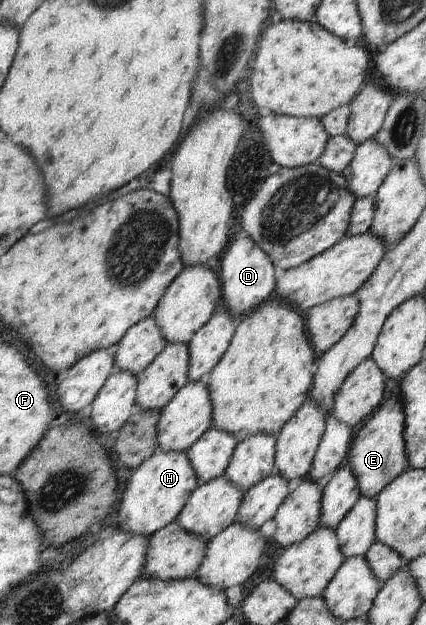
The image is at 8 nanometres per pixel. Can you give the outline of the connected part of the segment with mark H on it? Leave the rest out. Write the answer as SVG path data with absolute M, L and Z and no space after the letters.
M158 451L132 470L119 506L118 528L126 533L150 536L176 521L179 512L197 489L197 474L183 452Z

